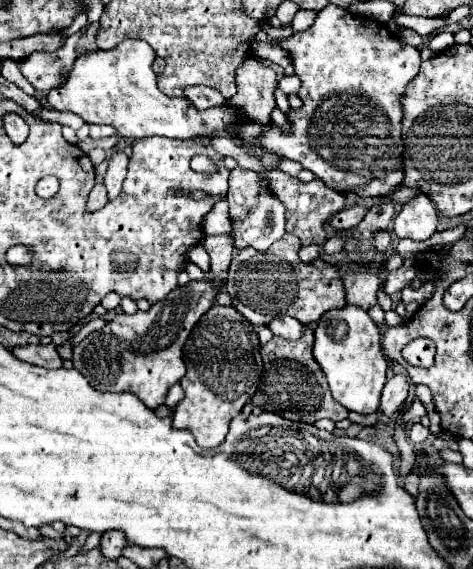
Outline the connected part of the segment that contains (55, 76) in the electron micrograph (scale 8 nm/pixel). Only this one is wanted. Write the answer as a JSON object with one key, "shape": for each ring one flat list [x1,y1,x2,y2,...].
{"shape":[[88,22,80,31,68,37,68,41,54,53,36,51,18,61,20,73,32,83,38,93,48,93,48,89,54,89,56,85,60,85,60,81,64,81,68,65,76,59,76,43,89,26]]}

